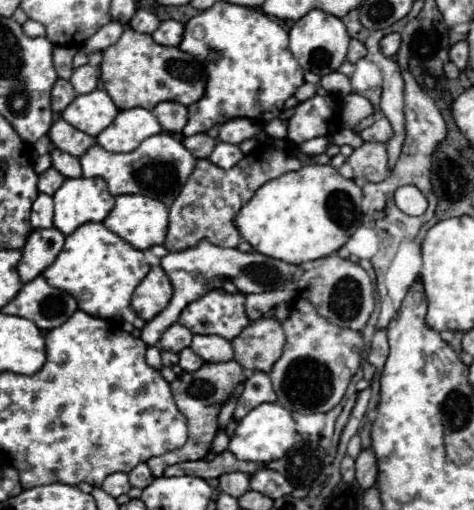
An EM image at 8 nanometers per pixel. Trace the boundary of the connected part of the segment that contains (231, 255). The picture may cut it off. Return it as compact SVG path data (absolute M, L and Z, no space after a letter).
M199 241L199 245L195 245L191 249L183 249L179 253L167 253L159 265L163 267L163 271L167 273L167 277L173 285L173 299L155 319L147 321L145 327L141 329L141 339L145 341L147 347L159 343L163 331L179 319L179 313L191 301L197 301L201 295L205 295L211 289L223 287L223 283L227 279L231 279L241 293L249 295L249 293L283 289L291 281L291 271L293 271L293 265L289 265L289 263L265 257L261 253L255 253L255 251L243 253L239 249L223 249L219 245L211 245L211 241Z

